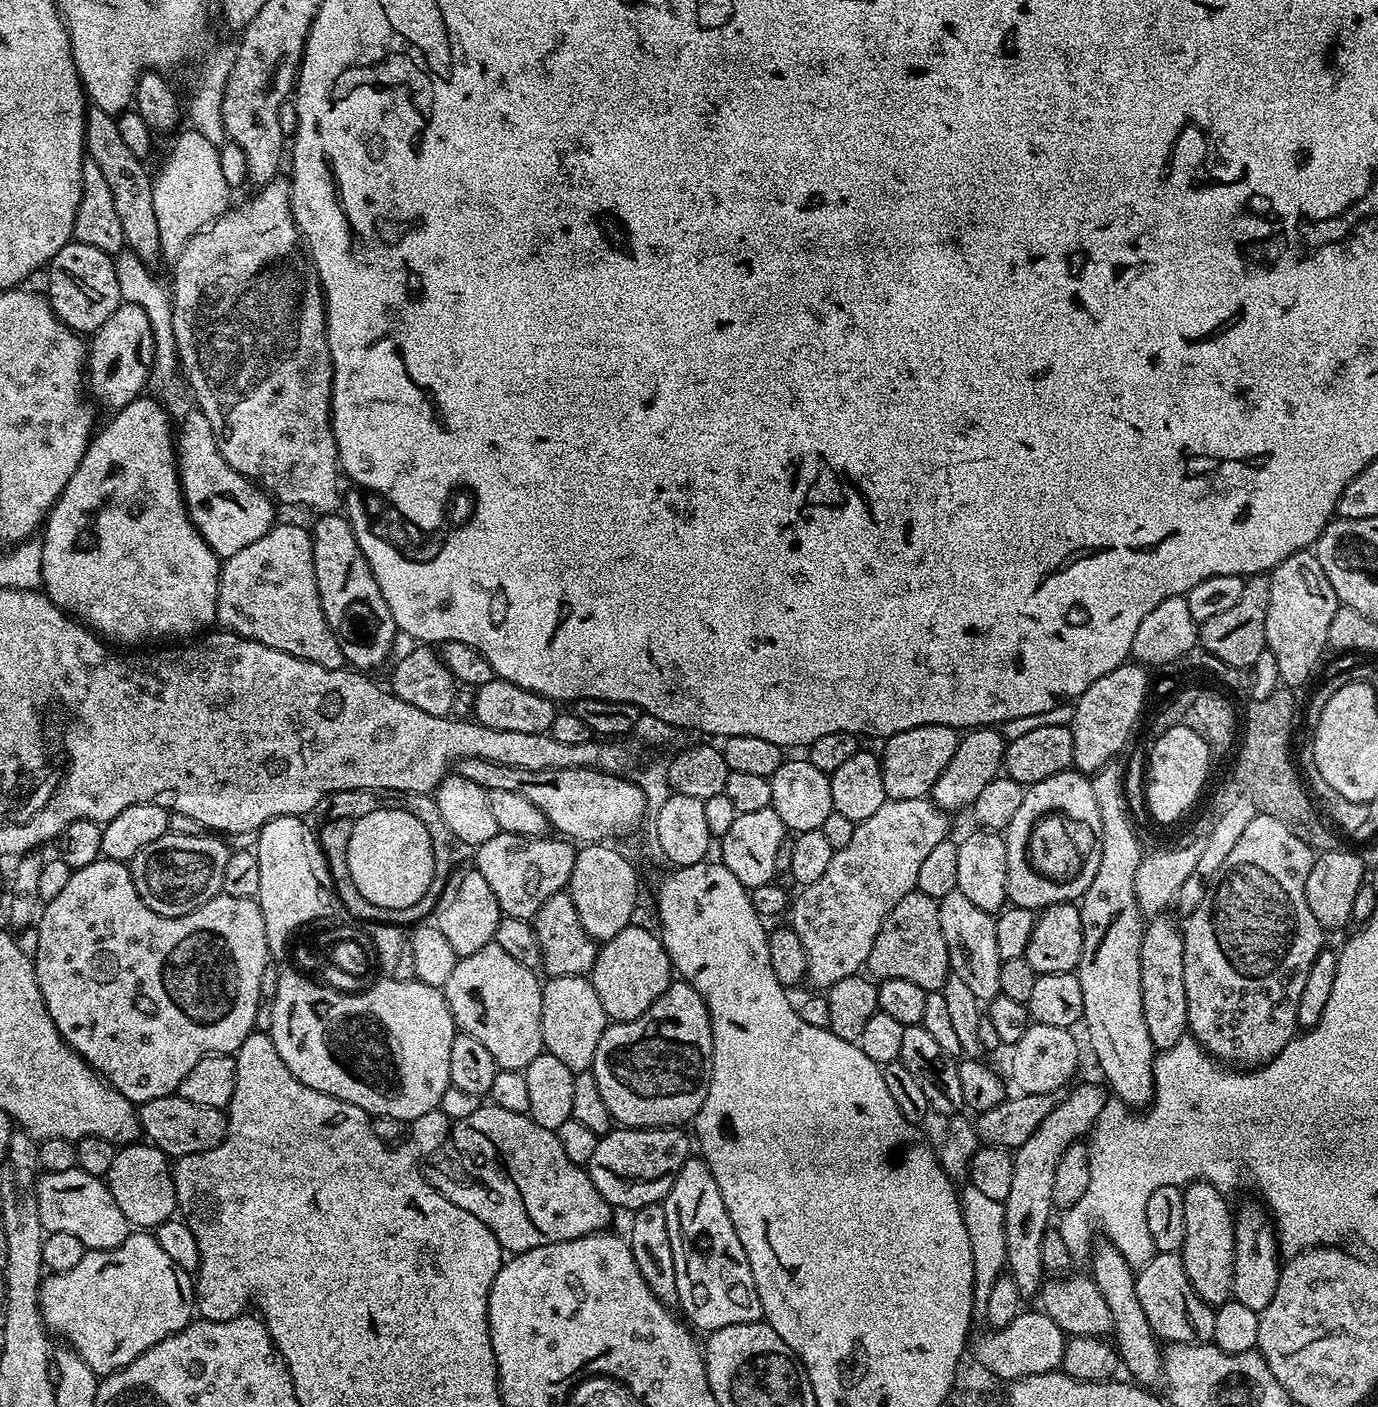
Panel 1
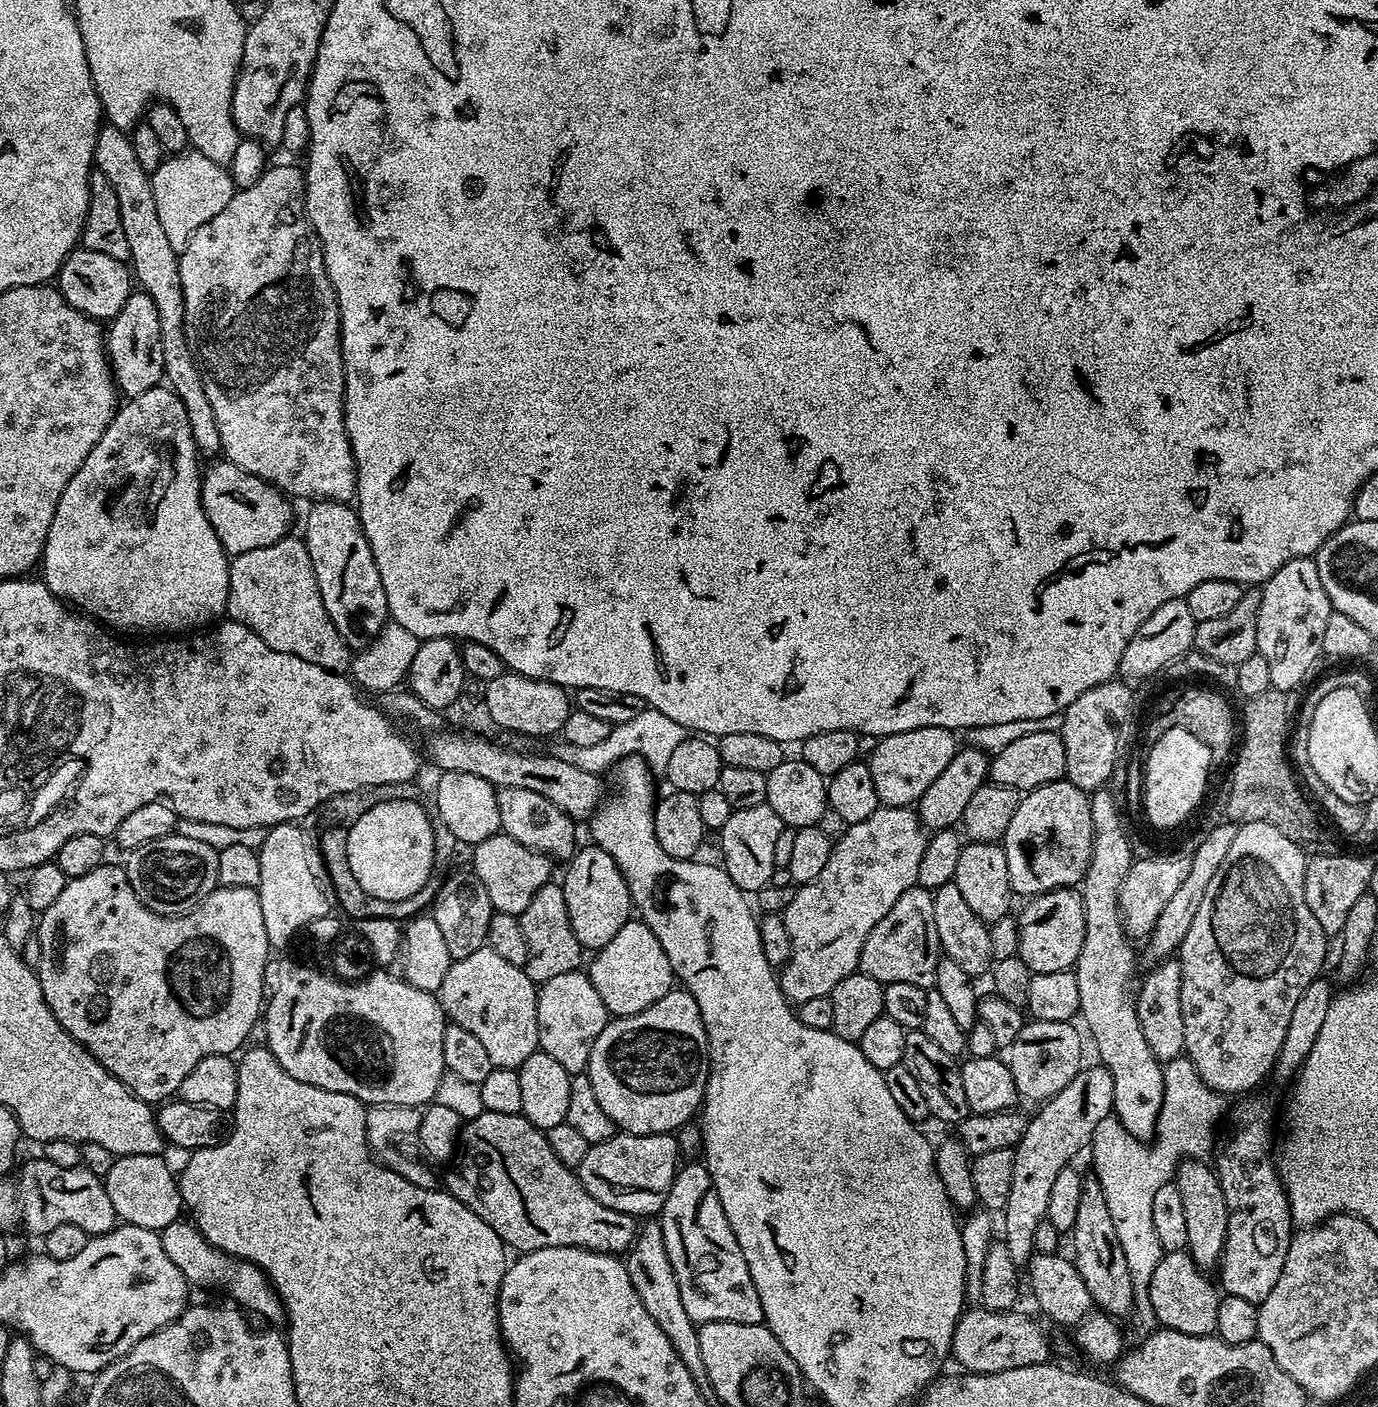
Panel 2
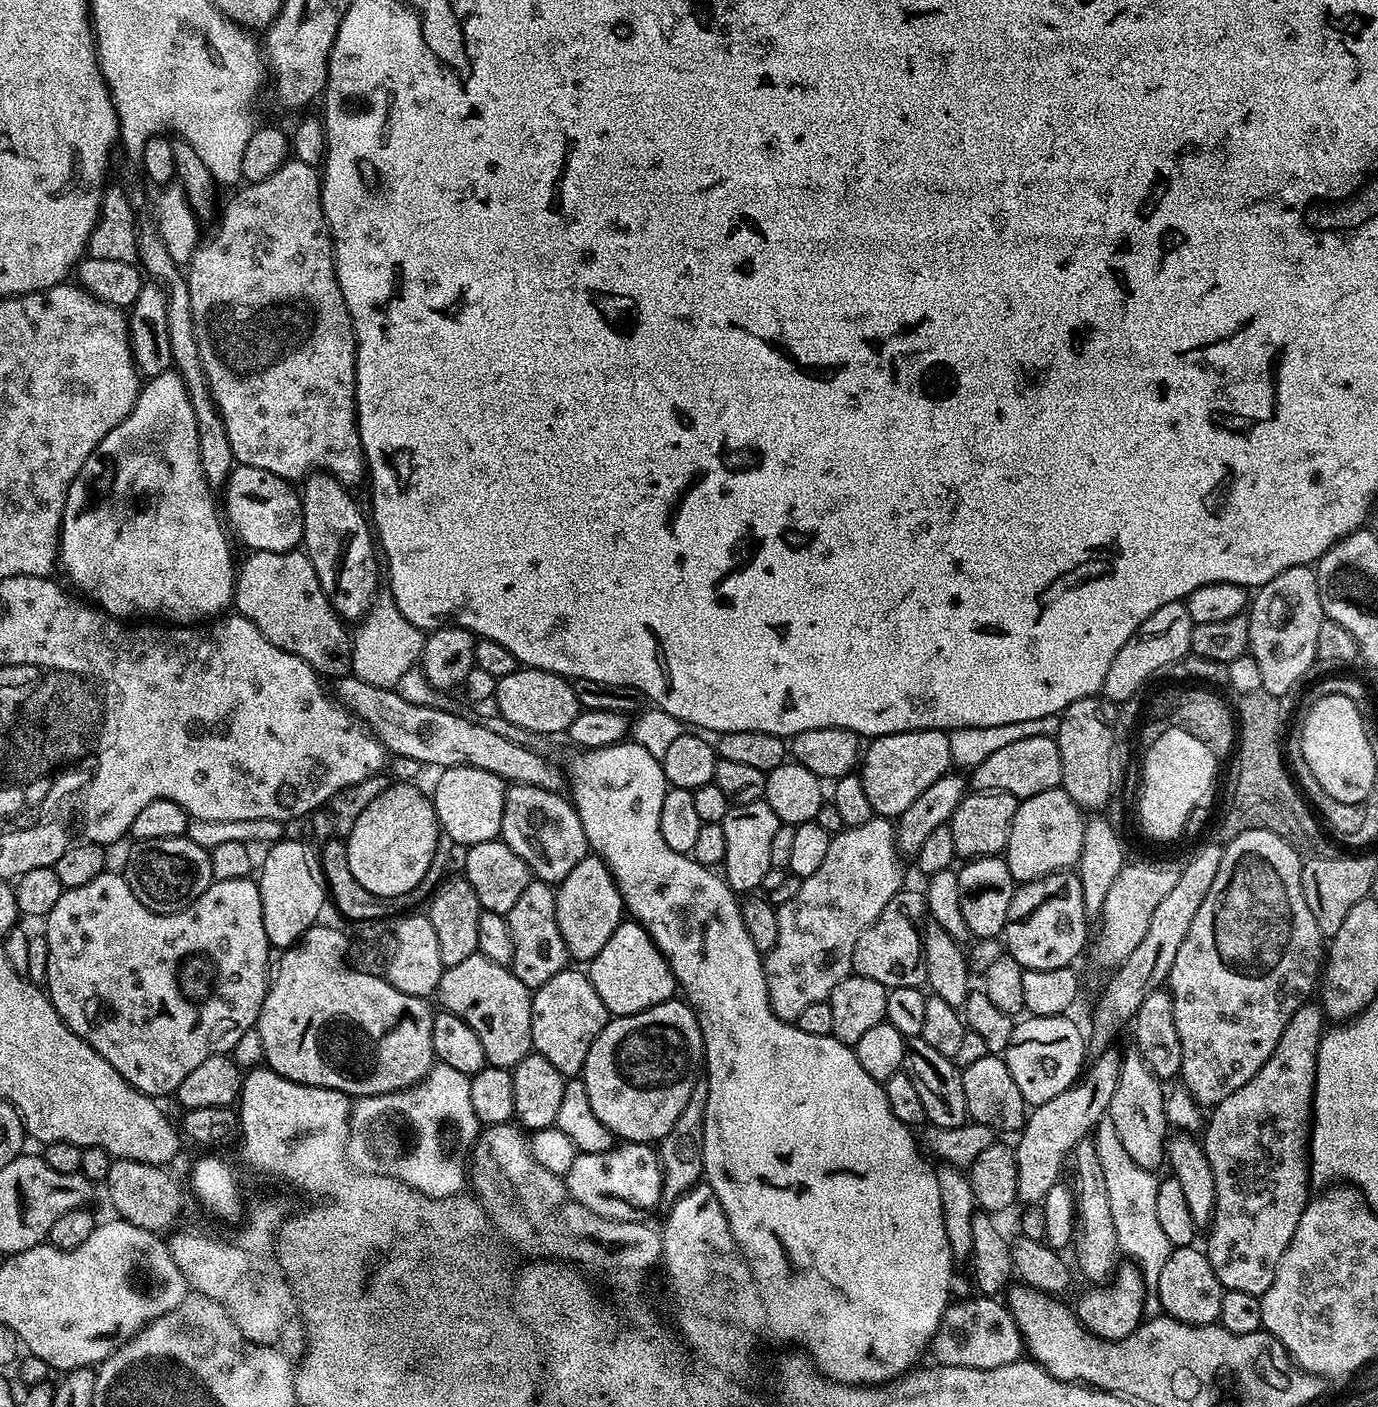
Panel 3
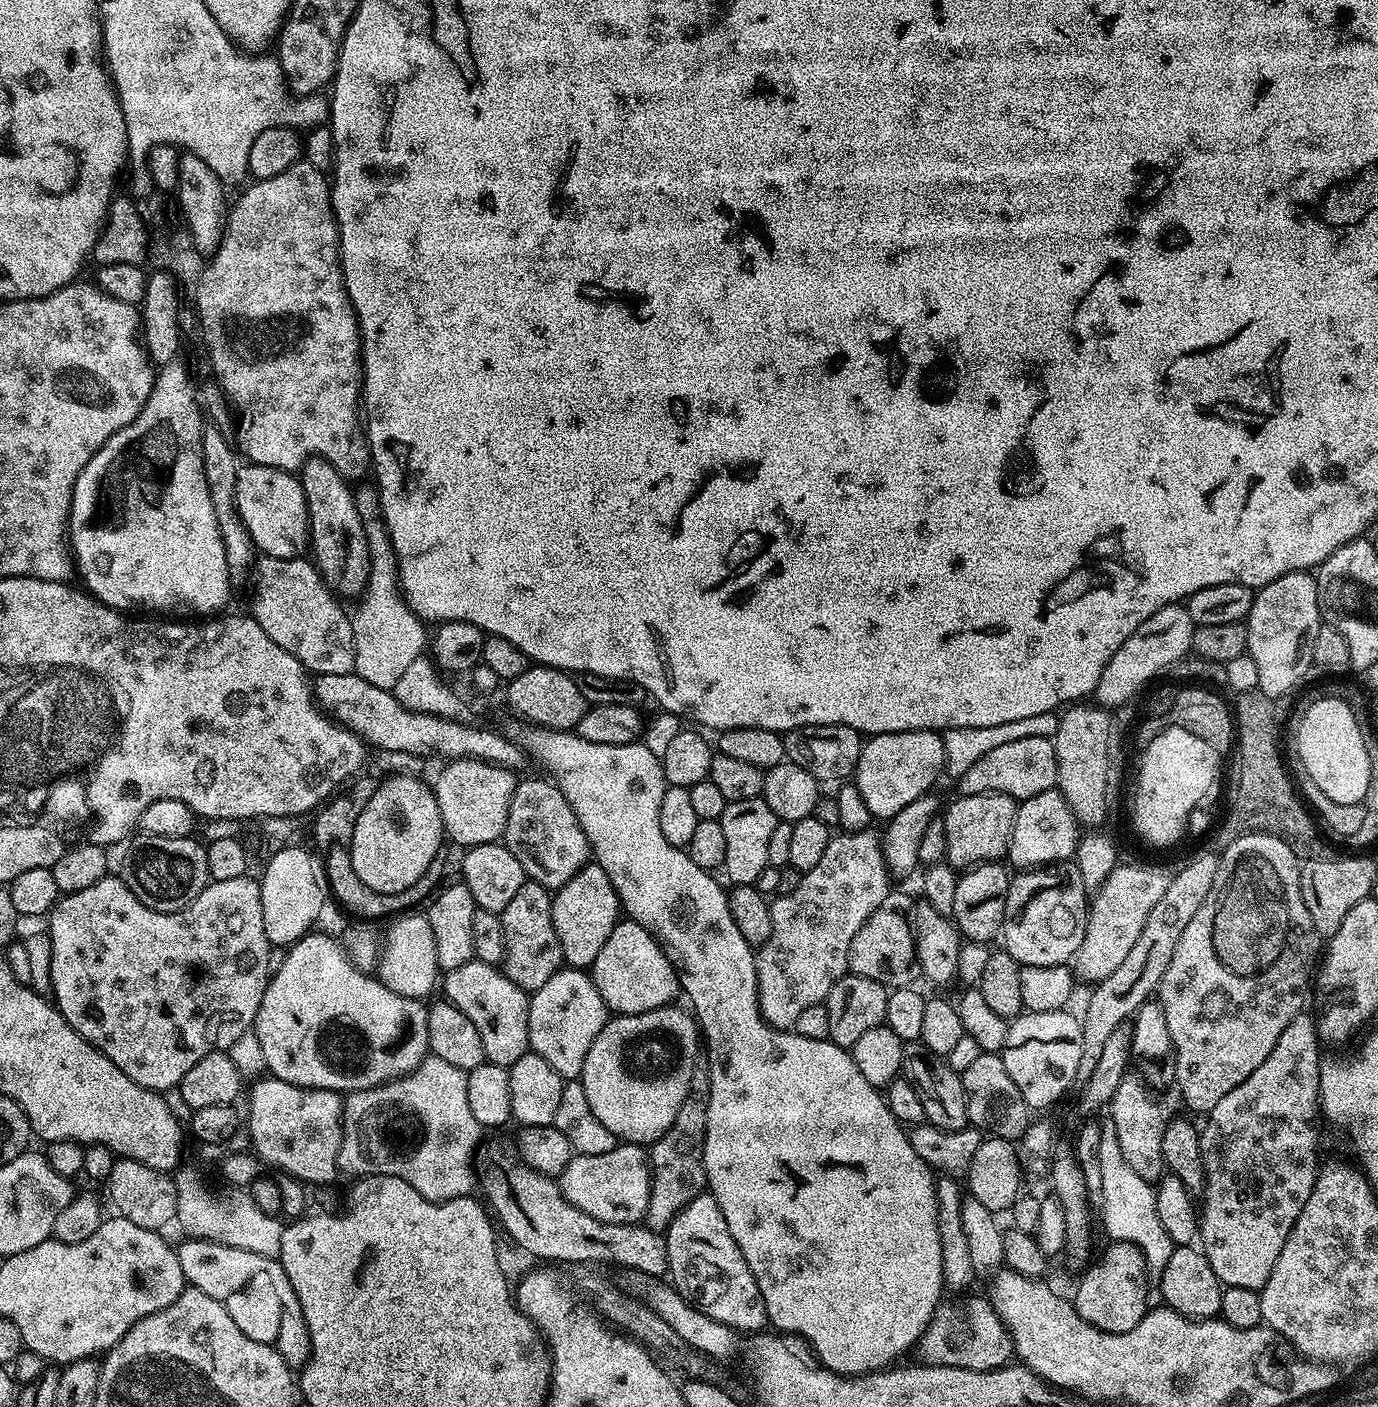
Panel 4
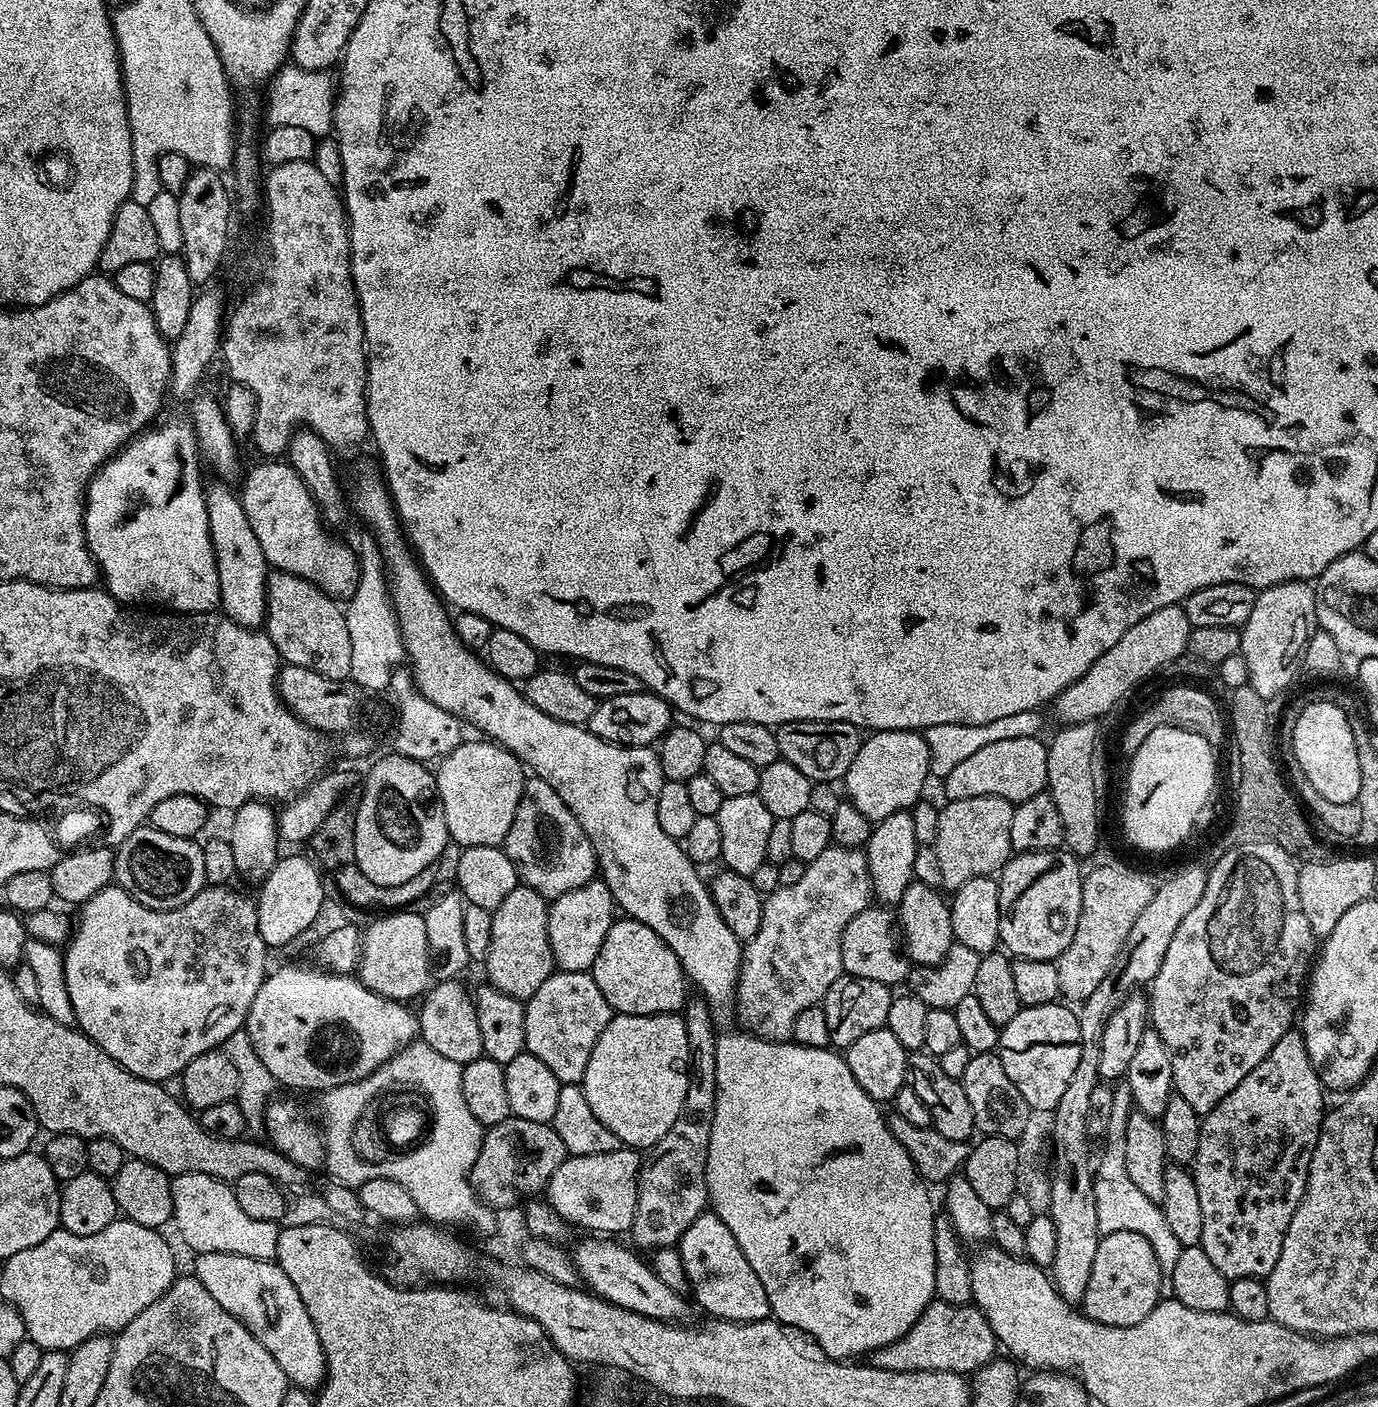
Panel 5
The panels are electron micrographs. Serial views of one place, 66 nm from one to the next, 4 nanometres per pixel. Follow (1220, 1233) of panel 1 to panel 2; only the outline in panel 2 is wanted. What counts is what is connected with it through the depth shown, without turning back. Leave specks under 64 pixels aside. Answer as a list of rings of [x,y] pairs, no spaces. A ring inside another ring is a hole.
[[[1192,1158],[1182,1162],[1176,1168],[1174,1183],[1178,1186],[1178,1194],[1182,1198],[1182,1207],[1186,1217],[1186,1249],[1194,1262],[1205,1270],[1215,1269],[1220,1263],[1220,1255],[1224,1252],[1224,1239],[1228,1225],[1226,1210],[1226,1194],[1222,1194],[1222,1186],[1216,1177],[1215,1167],[1208,1168],[1199,1159]]]

